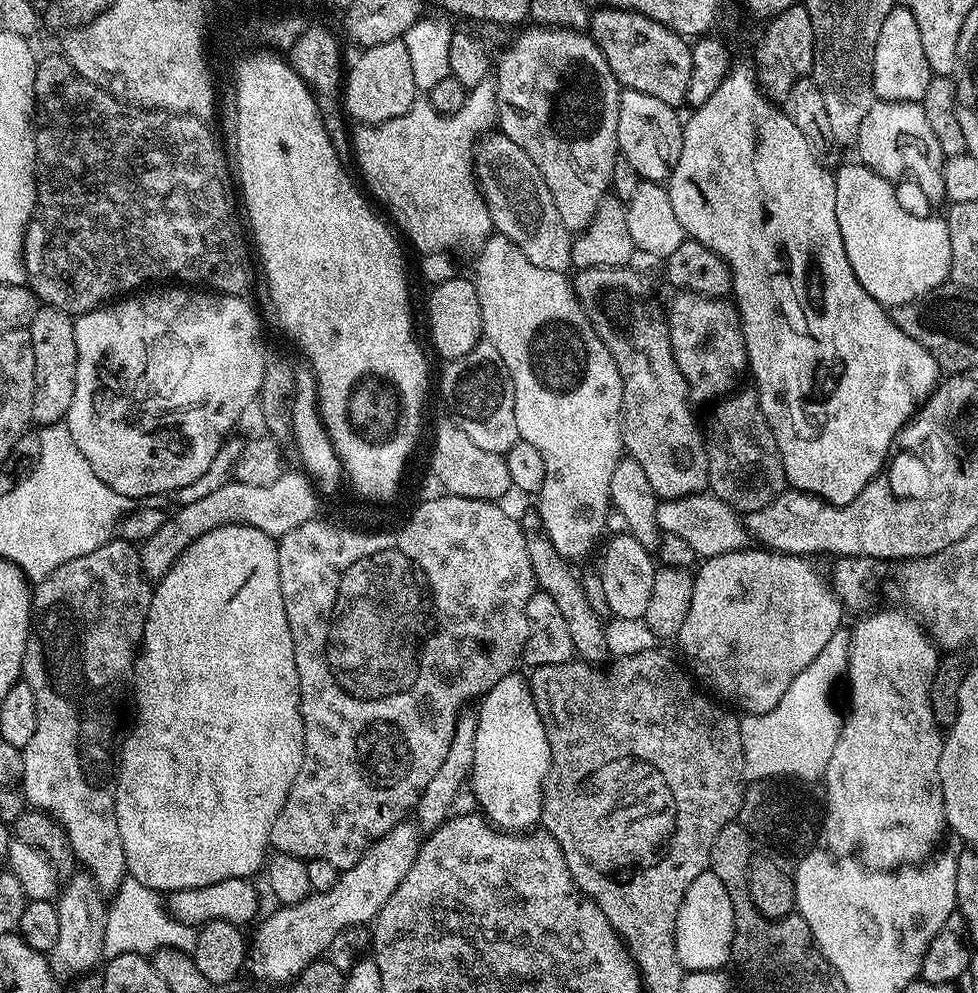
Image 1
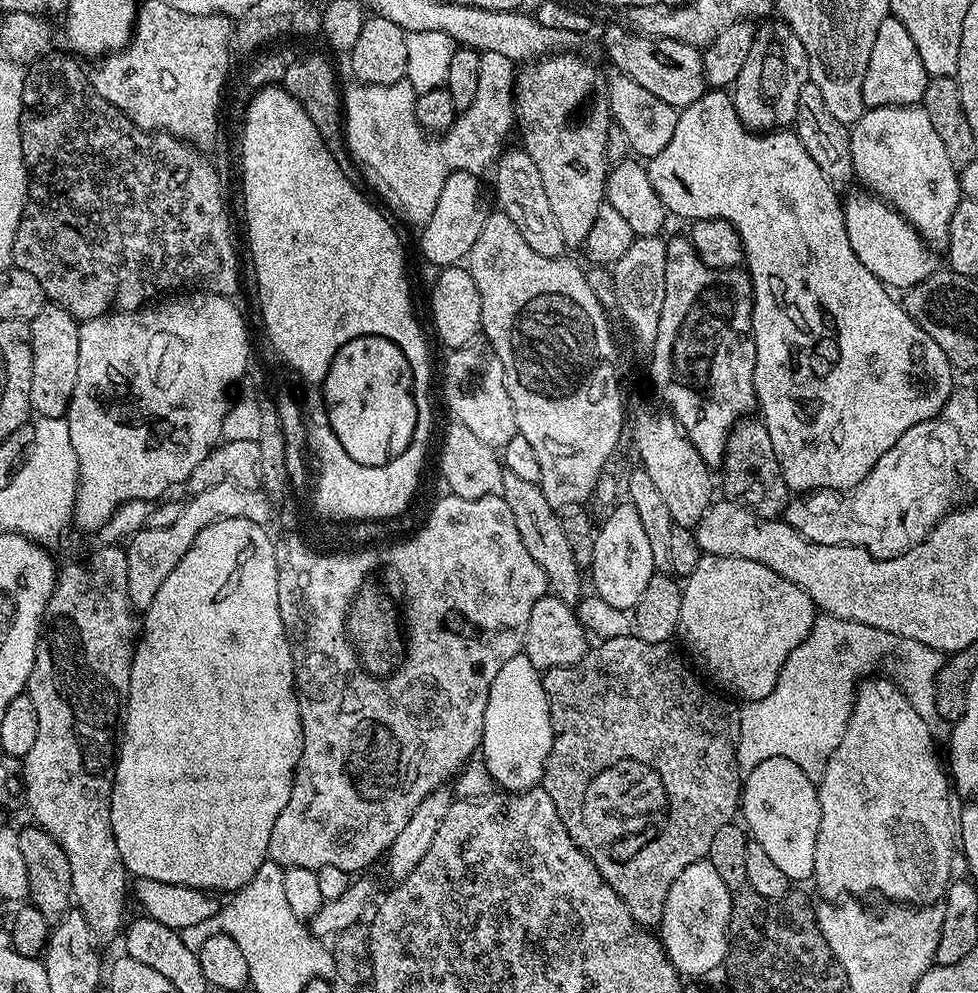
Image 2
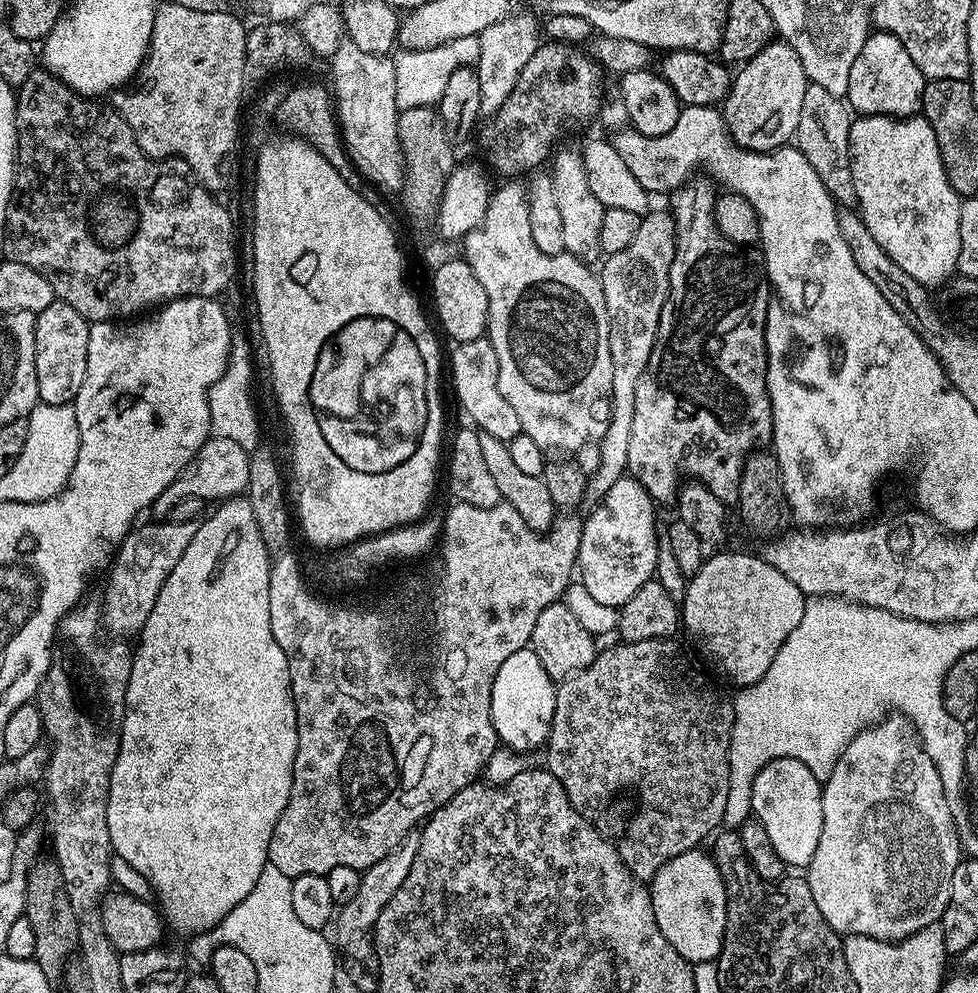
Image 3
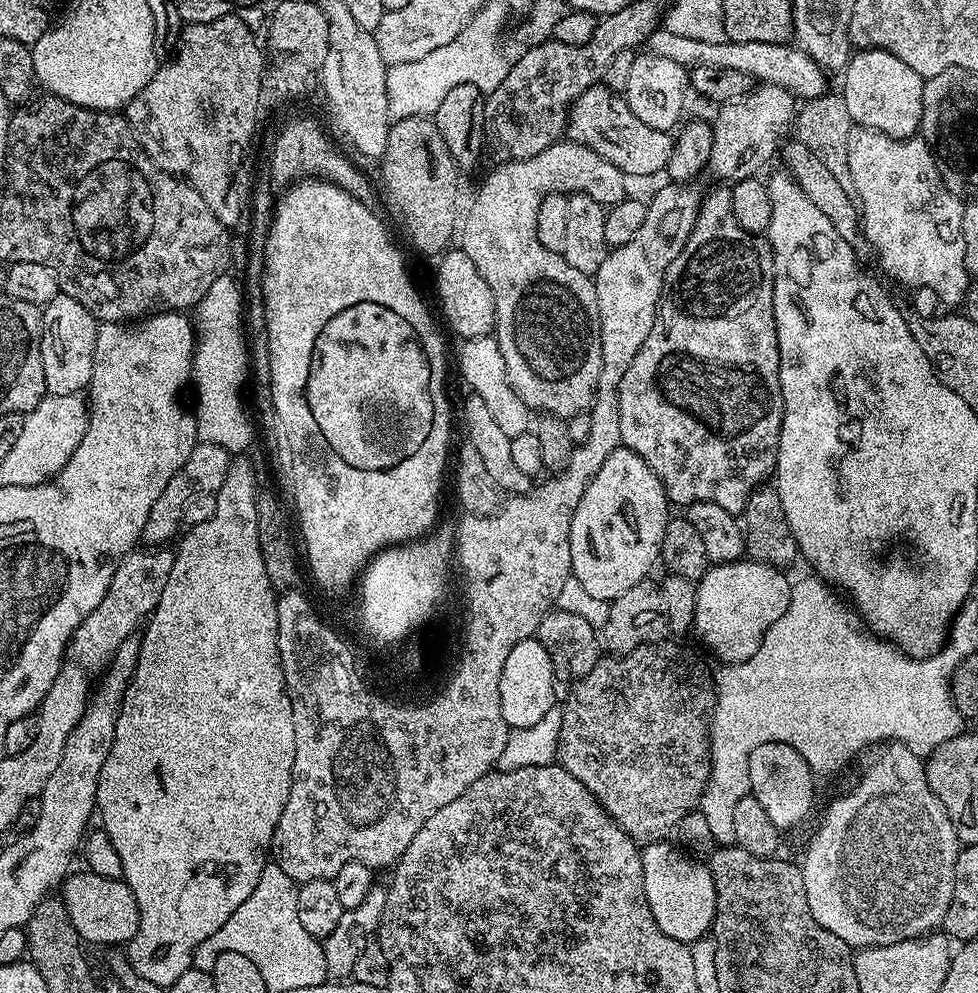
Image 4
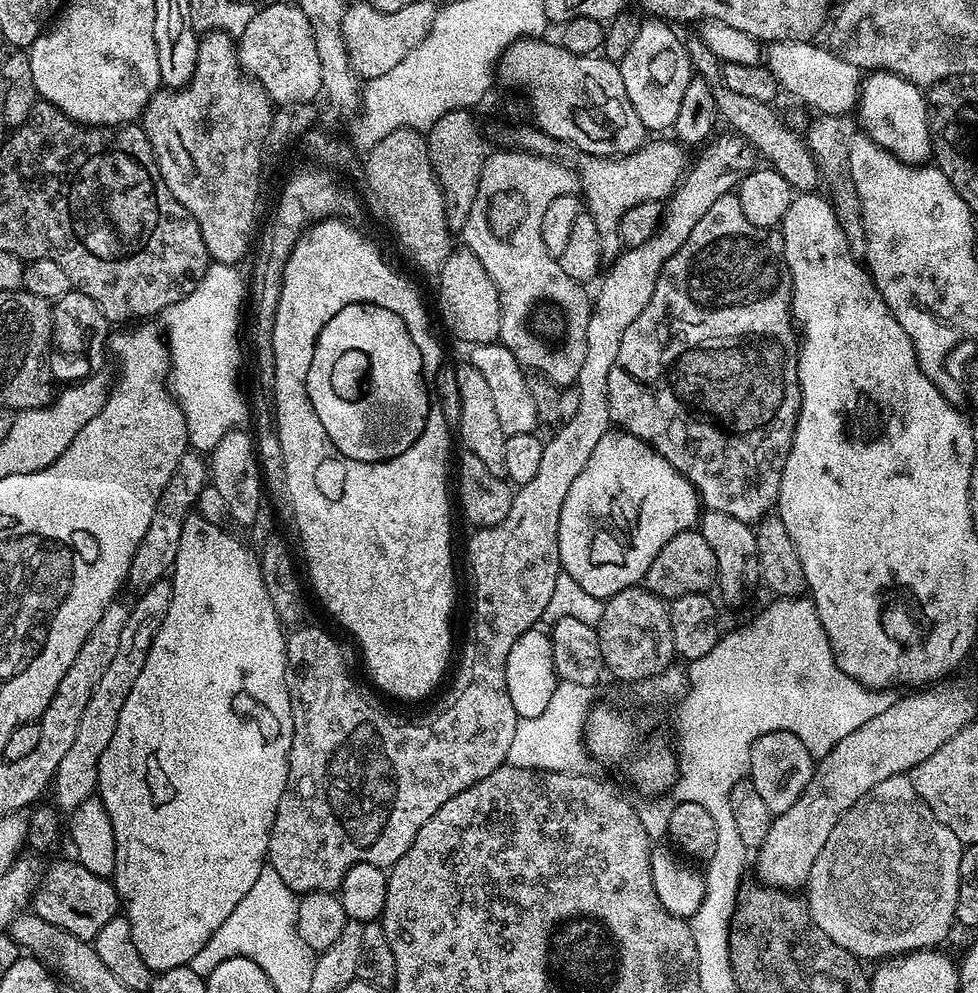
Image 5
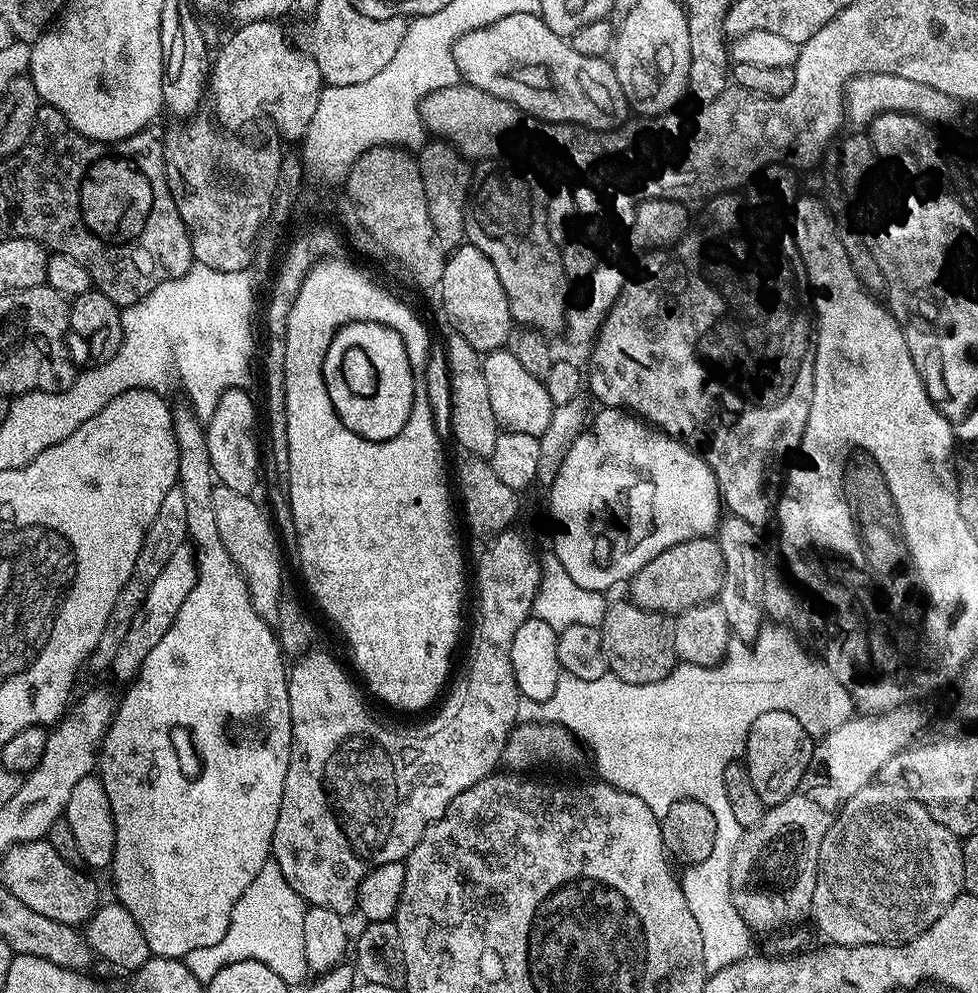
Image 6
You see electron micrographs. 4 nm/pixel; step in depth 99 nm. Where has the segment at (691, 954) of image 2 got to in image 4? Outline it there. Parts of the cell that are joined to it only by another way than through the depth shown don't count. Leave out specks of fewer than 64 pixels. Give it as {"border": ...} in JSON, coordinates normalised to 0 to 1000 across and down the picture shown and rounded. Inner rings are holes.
{"border":[[[672,848],[657,851],[654,863],[656,884],[661,892],[661,908],[665,908],[665,920],[669,920],[669,928],[673,928],[673,937],[677,937],[677,941],[685,941],[685,945],[707,953],[713,947],[721,946],[725,942],[732,923],[732,883],[729,882],[728,875],[723,869],[709,864],[702,857],[688,850]]]}

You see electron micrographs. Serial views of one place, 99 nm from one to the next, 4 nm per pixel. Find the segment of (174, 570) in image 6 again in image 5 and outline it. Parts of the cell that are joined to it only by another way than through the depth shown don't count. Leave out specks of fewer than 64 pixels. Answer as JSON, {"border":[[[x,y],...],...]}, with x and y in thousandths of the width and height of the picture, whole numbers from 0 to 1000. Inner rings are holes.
{"border":[[[171,583],[163,584],[146,593],[142,599],[139,609],[134,609],[129,630],[125,630],[121,655],[117,663],[112,663],[112,671],[108,671],[104,684],[96,691],[92,707],[88,707],[88,716],[80,727],[80,739],[76,739],[76,751],[72,751],[63,767],[59,767],[57,783],[51,791],[51,802],[54,802],[52,805],[62,819],[73,820],[99,797],[100,767],[104,763],[104,755],[108,755],[108,751],[112,751],[112,743],[117,743],[117,731],[121,731],[121,719],[125,719],[129,699],[133,699],[133,694],[137,692],[137,686],[141,683],[149,667],[149,659],[157,647],[157,638],[162,638],[162,630],[166,630],[170,614],[174,614],[176,589]]]}

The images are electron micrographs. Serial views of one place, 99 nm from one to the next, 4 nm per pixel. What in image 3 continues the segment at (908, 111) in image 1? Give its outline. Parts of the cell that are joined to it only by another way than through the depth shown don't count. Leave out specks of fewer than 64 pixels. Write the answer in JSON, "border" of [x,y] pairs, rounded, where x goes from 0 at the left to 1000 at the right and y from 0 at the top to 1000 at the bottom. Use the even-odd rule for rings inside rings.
{"border":[[[938,115],[936,117],[926,117],[923,119],[917,119],[915,117],[879,117],[878,119],[872,120],[871,126],[869,127],[869,151],[867,152],[867,162],[871,165],[871,184],[869,189],[870,192],[875,192],[875,197],[879,200],[877,212],[880,220],[885,224],[885,232],[890,232],[890,236],[894,236],[894,244],[898,244],[898,248],[902,248],[902,252],[906,252],[908,259],[918,268],[922,268],[922,272],[926,272],[926,276],[930,276],[930,280],[935,280],[935,284],[944,286],[946,291],[957,292],[966,284],[972,283],[980,274],[982,207],[984,198],[982,194],[975,191],[975,187],[971,187],[971,179],[967,175],[965,164],[961,158],[959,139],[955,135],[953,125],[949,121],[948,116]]]}

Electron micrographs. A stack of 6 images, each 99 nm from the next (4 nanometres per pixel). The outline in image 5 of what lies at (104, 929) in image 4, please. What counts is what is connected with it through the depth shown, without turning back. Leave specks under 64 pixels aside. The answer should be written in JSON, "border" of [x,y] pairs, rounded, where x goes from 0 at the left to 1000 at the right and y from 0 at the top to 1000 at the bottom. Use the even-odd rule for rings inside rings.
{"border":[[[70,864],[50,874],[48,871],[37,897],[33,899],[31,914],[37,921],[47,924],[47,928],[76,941],[76,945],[94,949],[100,937],[104,937],[104,933],[124,917],[125,911],[113,885],[92,880],[88,872]]]}

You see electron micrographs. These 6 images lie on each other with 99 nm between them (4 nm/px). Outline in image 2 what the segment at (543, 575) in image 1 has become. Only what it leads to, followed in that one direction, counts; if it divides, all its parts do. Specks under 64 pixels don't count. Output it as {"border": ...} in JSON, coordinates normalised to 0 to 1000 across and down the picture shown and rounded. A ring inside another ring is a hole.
{"border":[[[516,474],[513,481],[513,493],[517,510],[521,510],[521,518],[526,518],[526,530],[530,530],[530,538],[534,538],[534,550],[538,550],[542,562],[554,570],[560,583],[560,591],[575,606],[586,610],[593,607],[593,580],[595,574],[587,566],[587,558],[583,558],[583,550],[579,546],[579,534],[574,517],[558,506],[558,497],[554,497],[551,487],[538,485],[527,477]]]}

